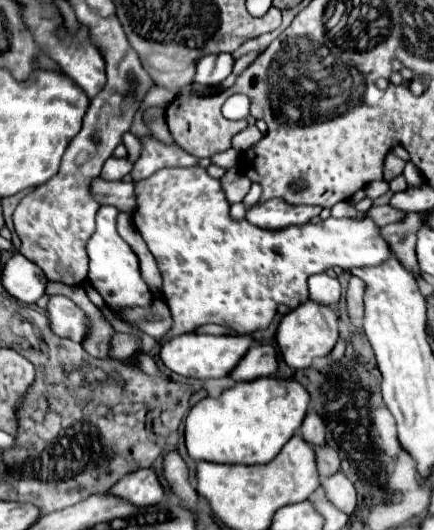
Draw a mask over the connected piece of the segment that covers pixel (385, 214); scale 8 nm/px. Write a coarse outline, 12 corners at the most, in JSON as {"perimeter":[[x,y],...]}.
{"perimeter":[[391,205],[371,207],[367,215],[385,227],[405,219],[405,211]]}

